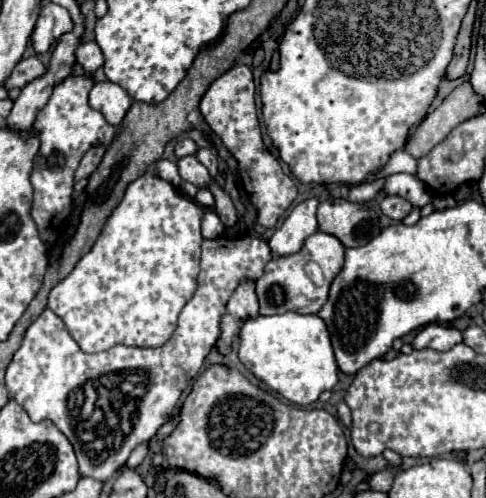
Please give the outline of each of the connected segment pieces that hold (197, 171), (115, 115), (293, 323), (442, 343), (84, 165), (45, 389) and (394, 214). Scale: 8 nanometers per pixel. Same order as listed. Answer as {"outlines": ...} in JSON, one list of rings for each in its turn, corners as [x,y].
{"outlines":[[[[194,154],[180,158],[180,160],[178,160],[178,170],[180,170],[182,180],[192,182],[192,184],[198,186],[198,188],[204,188],[204,186],[208,186],[208,184],[212,182],[206,166],[202,166],[202,164],[196,160]]],[[[96,82],[90,90],[90,106],[112,124],[118,126],[132,106],[132,98],[114,82]]],[[[286,312],[280,316],[248,318],[240,330],[240,362],[256,374],[272,390],[298,406],[308,406],[320,398],[324,390],[332,390],[338,382],[338,364],[332,350],[330,334],[316,314]]],[[[428,324],[418,332],[418,336],[412,342],[412,348],[432,348],[444,352],[460,342],[462,342],[460,330],[442,324]]],[[[94,146],[94,148],[90,148],[90,150],[86,152],[86,156],[82,158],[80,168],[76,170],[76,178],[74,178],[74,180],[78,182],[78,180],[82,180],[82,178],[88,178],[88,176],[100,166],[102,156],[104,156],[104,146]]],[[[220,236],[220,238],[214,238],[214,240],[204,240],[204,242],[202,242],[202,258],[200,258],[198,288],[196,288],[194,296],[190,298],[190,302],[188,302],[188,304],[184,306],[184,310],[180,312],[178,326],[176,326],[172,338],[170,338],[166,344],[158,346],[158,348],[132,348],[132,346],[122,346],[122,344],[118,344],[118,346],[112,346],[110,350],[104,350],[104,352],[86,354],[86,352],[80,350],[80,346],[76,344],[76,340],[70,336],[66,324],[64,324],[64,322],[62,322],[62,320],[60,320],[52,310],[46,308],[46,310],[40,314],[40,318],[38,318],[38,320],[36,320],[36,322],[26,330],[26,336],[24,336],[24,340],[22,340],[22,346],[18,348],[18,352],[14,354],[12,362],[10,362],[8,370],[6,370],[6,386],[8,386],[10,398],[16,400],[16,402],[18,402],[18,404],[28,412],[28,416],[30,416],[34,422],[52,420],[52,422],[60,428],[60,432],[66,434],[66,438],[68,438],[68,440],[72,442],[72,446],[74,446],[74,452],[76,452],[76,458],[78,458],[78,464],[80,464],[80,476],[92,476],[94,480],[106,482],[106,480],[108,480],[108,478],[110,478],[110,476],[112,476],[120,466],[126,464],[130,452],[132,452],[138,444],[148,442],[148,440],[156,434],[156,430],[158,430],[158,428],[168,420],[168,416],[174,412],[174,408],[178,406],[178,400],[180,400],[182,392],[184,392],[184,390],[188,388],[188,384],[198,376],[204,358],[206,358],[208,352],[214,348],[214,344],[216,344],[216,340],[218,340],[218,336],[220,336],[220,318],[222,318],[222,314],[226,312],[226,302],[228,302],[228,298],[232,296],[232,292],[234,292],[234,290],[236,290],[244,280],[258,280],[258,278],[262,276],[262,272],[264,272],[264,266],[266,266],[270,260],[272,260],[272,256],[270,256],[270,248],[268,248],[268,242],[266,242],[264,238],[256,238],[256,236],[226,238],[226,236]]],[[[384,196],[380,202],[380,210],[392,220],[402,220],[410,214],[412,204],[400,196]]]]}

